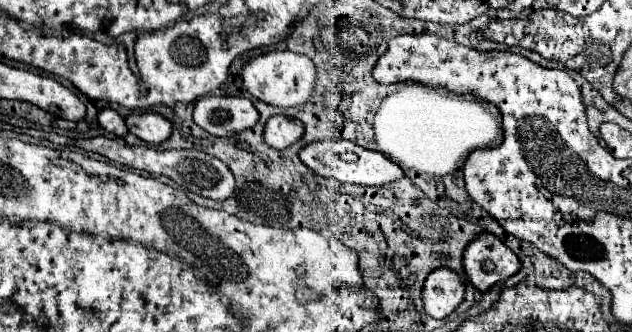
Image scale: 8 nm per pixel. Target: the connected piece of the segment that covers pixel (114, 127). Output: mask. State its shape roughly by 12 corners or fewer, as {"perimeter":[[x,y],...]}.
{"perimeter":[[114,109],[98,113],[98,123],[106,131],[124,137],[124,119]]}

